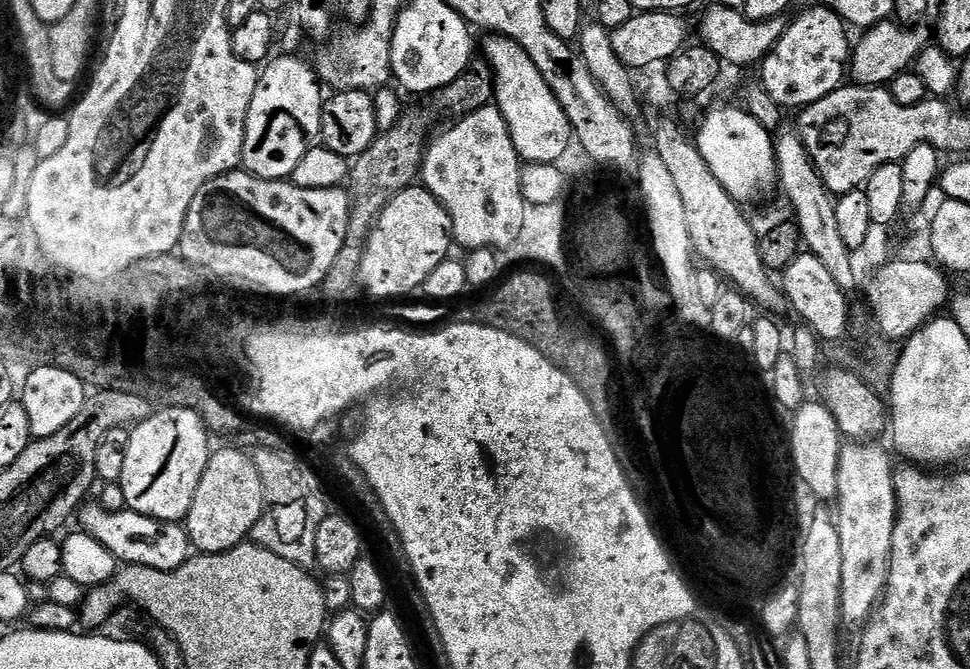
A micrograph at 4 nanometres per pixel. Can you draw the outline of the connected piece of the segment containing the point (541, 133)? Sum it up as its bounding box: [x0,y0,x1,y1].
[483,34,574,165]

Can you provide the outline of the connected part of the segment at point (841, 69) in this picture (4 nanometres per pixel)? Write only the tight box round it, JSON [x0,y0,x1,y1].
[759,6,850,110]

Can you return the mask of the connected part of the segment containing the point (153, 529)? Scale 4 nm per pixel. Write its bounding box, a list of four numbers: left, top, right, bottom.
[79,502,190,572]

